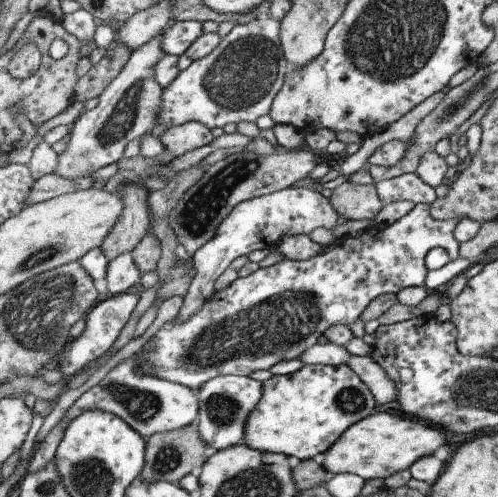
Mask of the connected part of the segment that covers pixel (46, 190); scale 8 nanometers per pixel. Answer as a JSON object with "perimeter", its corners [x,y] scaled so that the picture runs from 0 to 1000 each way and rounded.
{"perimeter":[[[98,350],[72,364],[72,372],[66,372],[64,388],[50,412],[70,412],[135,388],[147,388],[147,384],[159,384],[159,380],[181,380],[183,370],[191,370],[191,356],[183,352],[139,362]]]}

